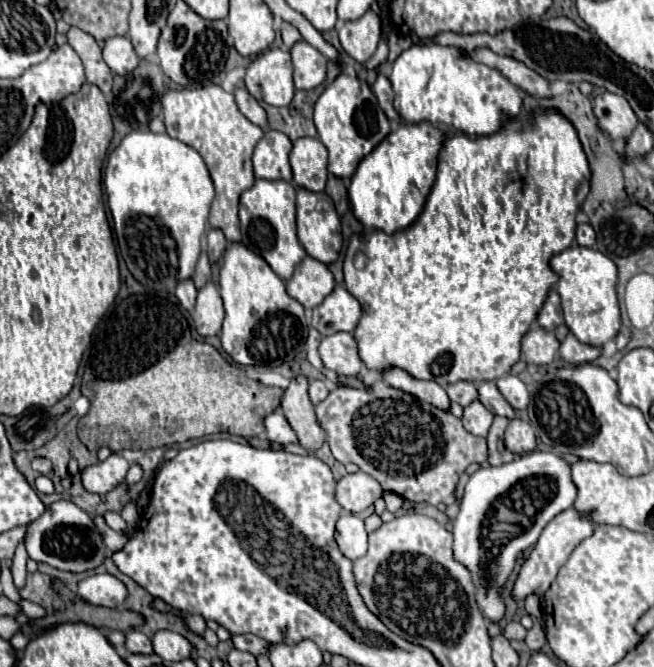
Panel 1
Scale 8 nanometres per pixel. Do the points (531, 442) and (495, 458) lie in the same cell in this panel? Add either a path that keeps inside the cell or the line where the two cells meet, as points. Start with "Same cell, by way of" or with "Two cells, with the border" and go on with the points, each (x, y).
Two cells, with the border (510, 420), (504, 434), (504, 442), (507, 449), (516, 456)

